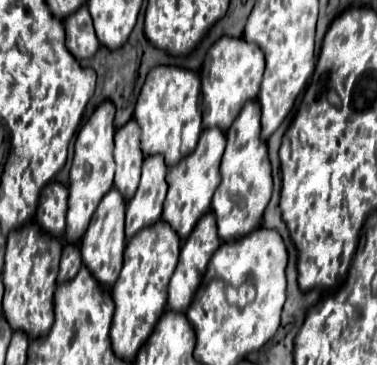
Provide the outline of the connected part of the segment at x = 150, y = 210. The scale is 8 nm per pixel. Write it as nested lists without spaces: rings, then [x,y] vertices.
[[[150,155],[142,165],[142,179],[134,199],[126,207],[126,241],[130,241],[140,229],[160,221],[162,203],[166,197],[166,163],[162,155]]]

